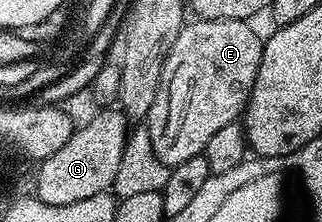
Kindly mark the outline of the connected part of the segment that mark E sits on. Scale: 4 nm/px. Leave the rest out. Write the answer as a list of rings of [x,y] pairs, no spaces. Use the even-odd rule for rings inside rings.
[[[195,18],[193,22],[190,21],[185,24],[182,32],[176,38],[176,43],[172,45],[171,52],[168,53],[166,63],[163,65],[162,76],[159,79],[159,87],[156,89],[155,101],[152,102],[150,114],[144,120],[145,126],[150,130],[152,149],[155,151],[156,157],[169,168],[180,165],[182,161],[186,161],[190,157],[203,154],[208,145],[208,140],[224,125],[235,122],[245,112],[246,102],[250,100],[250,94],[252,93],[252,85],[256,81],[256,69],[260,69],[263,40],[261,38],[258,39],[257,33],[250,28],[251,24],[247,20]]]

